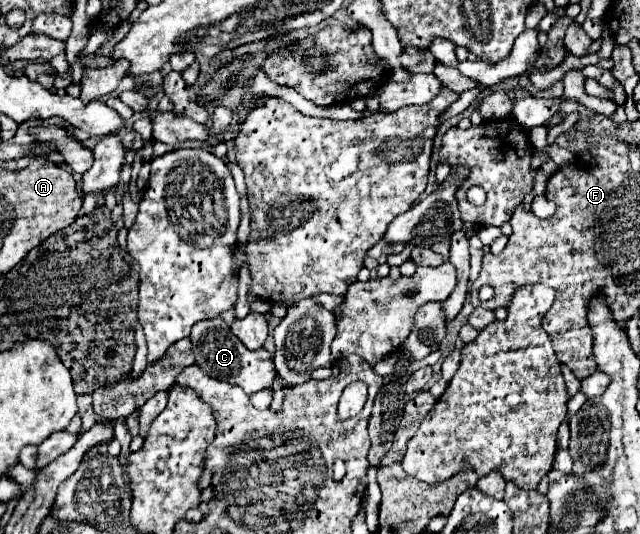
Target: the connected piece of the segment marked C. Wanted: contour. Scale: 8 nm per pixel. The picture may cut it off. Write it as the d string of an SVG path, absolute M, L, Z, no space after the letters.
M206 319L194 325L190 339L194 341L194 357L196 365L210 377L226 381L230 385L242 387L248 395L262 391L262 389L272 389L272 383L276 379L276 369L272 355L266 349L258 351L248 351L238 337L230 331L230 327L222 319Z

